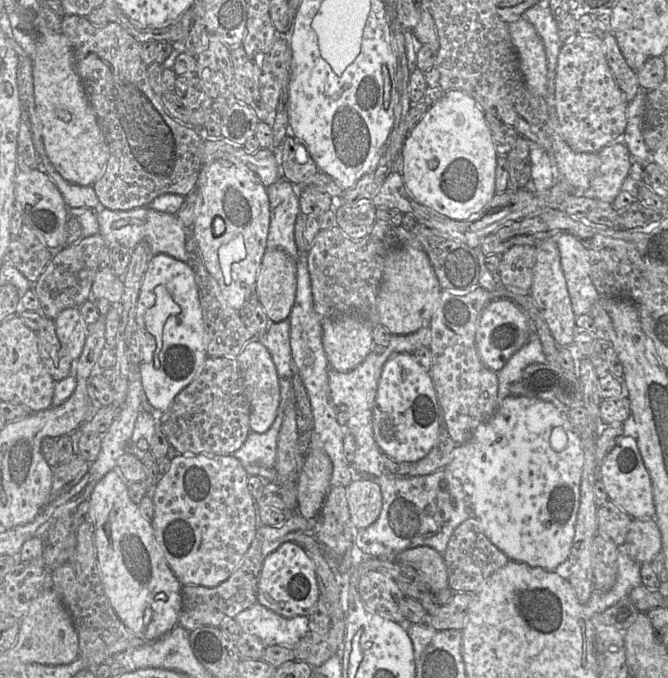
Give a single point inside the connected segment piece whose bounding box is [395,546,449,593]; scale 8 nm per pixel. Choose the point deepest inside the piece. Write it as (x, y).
(430, 563)

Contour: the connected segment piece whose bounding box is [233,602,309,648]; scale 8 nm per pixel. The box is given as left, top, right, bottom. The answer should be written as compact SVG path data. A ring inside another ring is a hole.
M256 602L234 618L241 631L256 635L265 647L282 645L293 648L309 633L308 617L283 617Z

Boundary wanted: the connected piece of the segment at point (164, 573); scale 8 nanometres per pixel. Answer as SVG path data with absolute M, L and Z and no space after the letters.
M118 469L109 471L95 485L88 502L101 582L111 607L129 630L147 641L155 641L165 636L178 625L182 607L182 584L170 569L155 539L151 522L143 517L139 505L130 499L127 482Z

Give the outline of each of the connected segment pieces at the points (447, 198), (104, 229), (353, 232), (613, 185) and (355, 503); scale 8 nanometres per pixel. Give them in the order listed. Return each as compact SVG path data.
M452 89L428 108L420 122L408 133L401 150L402 177L407 190L420 204L456 221L479 213L496 195L497 153L484 111L469 94Z
M149 207L136 208L126 211L117 211L104 208L97 213L99 234L107 246L122 246L133 251L141 242L146 242L153 255L166 254L177 260L187 263L186 240L188 230L179 221L176 215L156 211Z
M332 197L337 227L347 237L357 240L364 238L372 229L376 207L372 201L342 203L339 197Z
M614 142L599 152L599 167L586 193L606 204L612 204L629 176L633 158L624 142Z
M352 480L346 487L351 521L357 529L373 524L382 509L382 493L373 480Z

